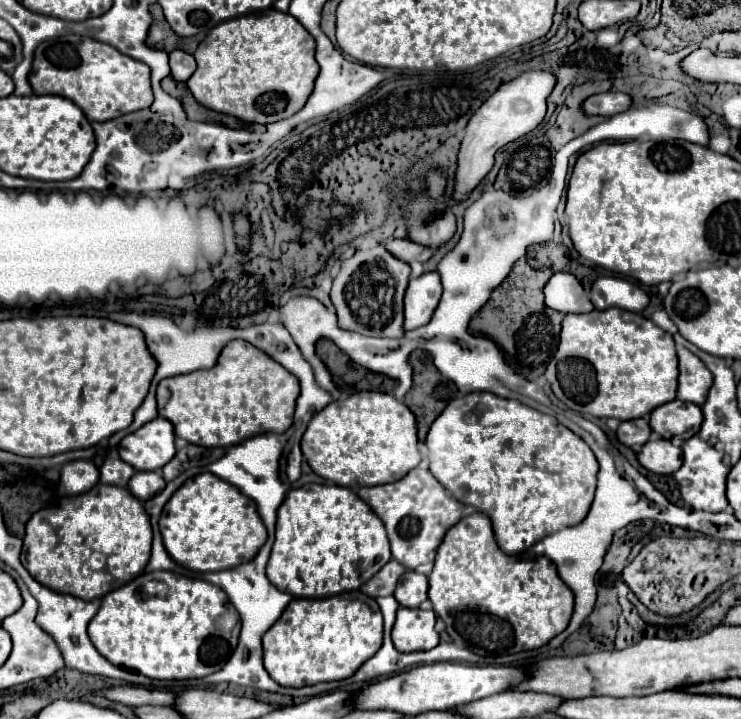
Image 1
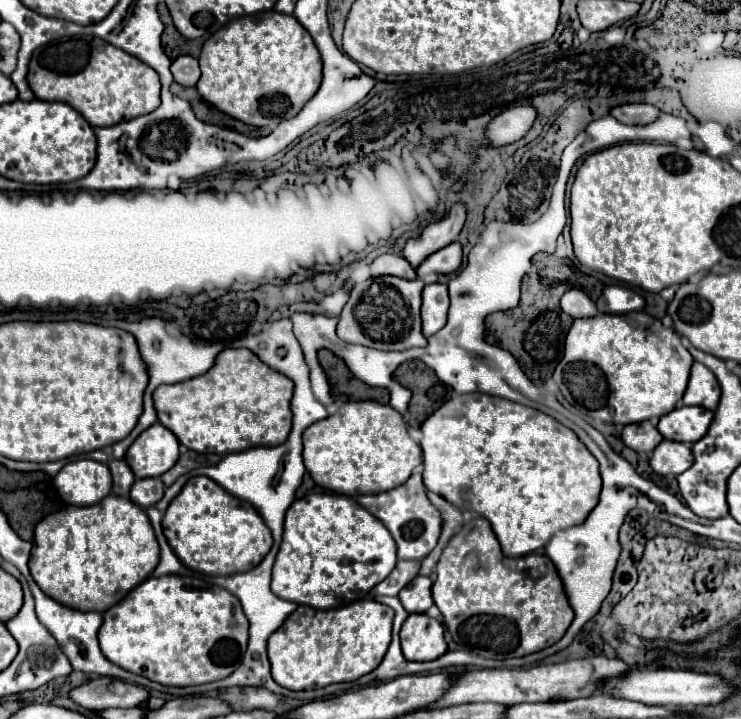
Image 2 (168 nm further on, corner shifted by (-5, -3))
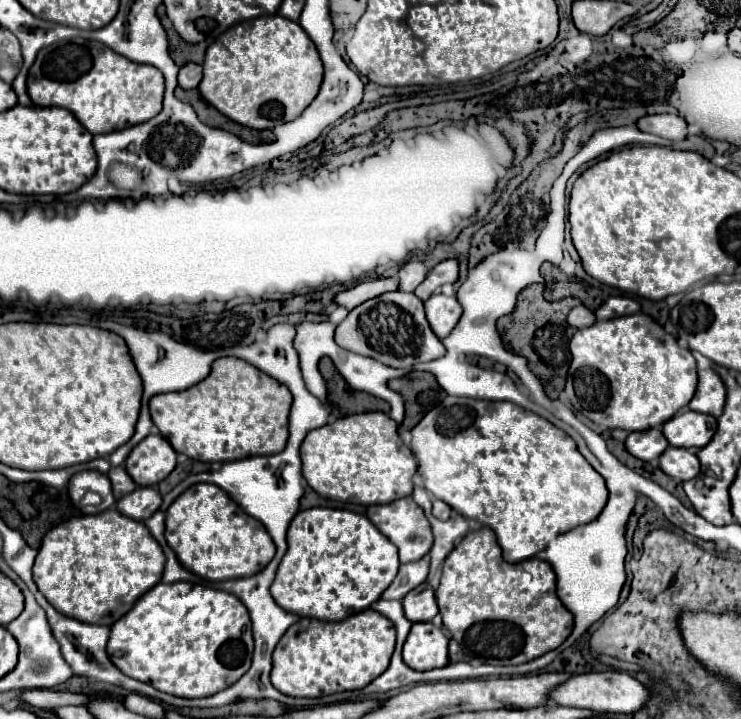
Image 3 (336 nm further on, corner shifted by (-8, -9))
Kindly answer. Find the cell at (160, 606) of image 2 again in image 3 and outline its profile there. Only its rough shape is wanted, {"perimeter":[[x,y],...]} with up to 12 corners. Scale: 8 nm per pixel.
{"perimeter":[[158,583],[110,629],[108,657],[176,697],[248,669],[248,609]]}

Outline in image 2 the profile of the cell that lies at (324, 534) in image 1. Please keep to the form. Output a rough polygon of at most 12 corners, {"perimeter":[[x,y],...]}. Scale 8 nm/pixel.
{"perimeter":[[313,493],[285,515],[271,591],[335,609],[397,563],[355,499]]}

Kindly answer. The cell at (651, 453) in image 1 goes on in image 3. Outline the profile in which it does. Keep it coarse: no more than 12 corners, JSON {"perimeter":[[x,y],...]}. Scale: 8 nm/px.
{"perimeter":[[668,447],[660,467],[676,481],[700,473],[698,457],[682,447]]}

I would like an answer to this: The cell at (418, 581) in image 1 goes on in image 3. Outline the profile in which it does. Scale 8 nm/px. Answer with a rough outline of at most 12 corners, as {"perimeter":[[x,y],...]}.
{"perimeter":[[418,585],[402,599],[406,619],[430,621],[438,613],[434,589]]}

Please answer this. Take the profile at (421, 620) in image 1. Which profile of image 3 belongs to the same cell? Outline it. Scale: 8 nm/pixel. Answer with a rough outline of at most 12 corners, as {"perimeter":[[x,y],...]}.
{"perimeter":[[414,623],[404,663],[416,671],[448,665],[448,637]]}

